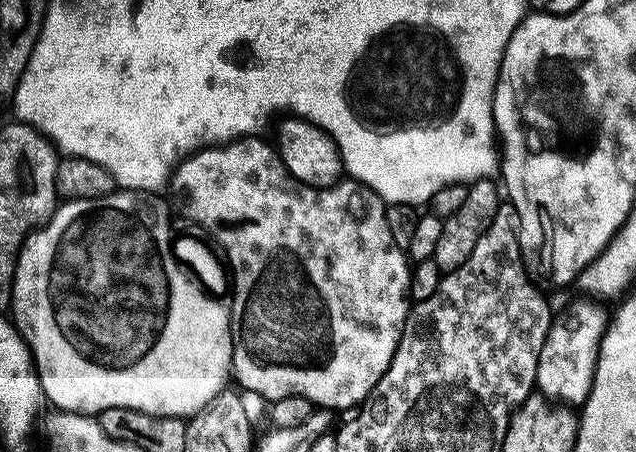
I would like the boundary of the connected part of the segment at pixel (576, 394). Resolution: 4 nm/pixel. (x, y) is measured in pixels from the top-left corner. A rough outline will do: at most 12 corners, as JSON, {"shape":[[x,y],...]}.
{"shape":[[581,305],[549,326],[536,388],[585,404],[607,313]]}

